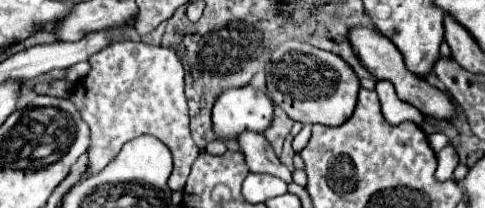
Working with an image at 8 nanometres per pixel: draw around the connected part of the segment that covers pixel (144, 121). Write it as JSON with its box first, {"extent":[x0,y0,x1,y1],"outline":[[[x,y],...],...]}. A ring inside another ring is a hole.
{"extent":[69,42,201,190],"outline":[[[113,42],[89,60],[91,70],[79,80],[69,100],[91,128],[91,146],[87,150],[87,174],[101,172],[117,158],[123,144],[151,134],[159,138],[173,154],[173,174],[169,188],[183,190],[191,166],[201,154],[189,134],[187,98],[183,94],[183,66],[171,48],[151,46],[145,42]]]}

